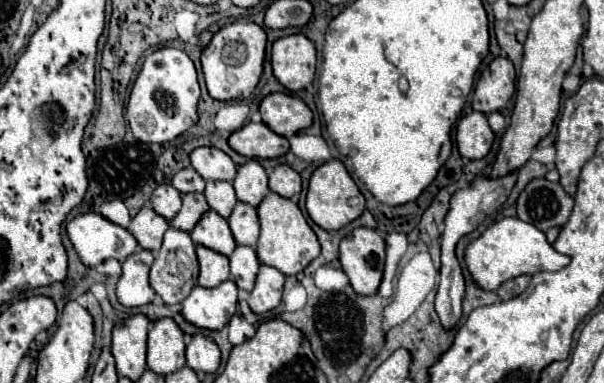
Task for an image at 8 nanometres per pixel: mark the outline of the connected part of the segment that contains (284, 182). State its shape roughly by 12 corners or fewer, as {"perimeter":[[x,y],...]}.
{"perimeter":[[281,164],[269,176],[269,190],[283,198],[301,192],[301,176]]}

